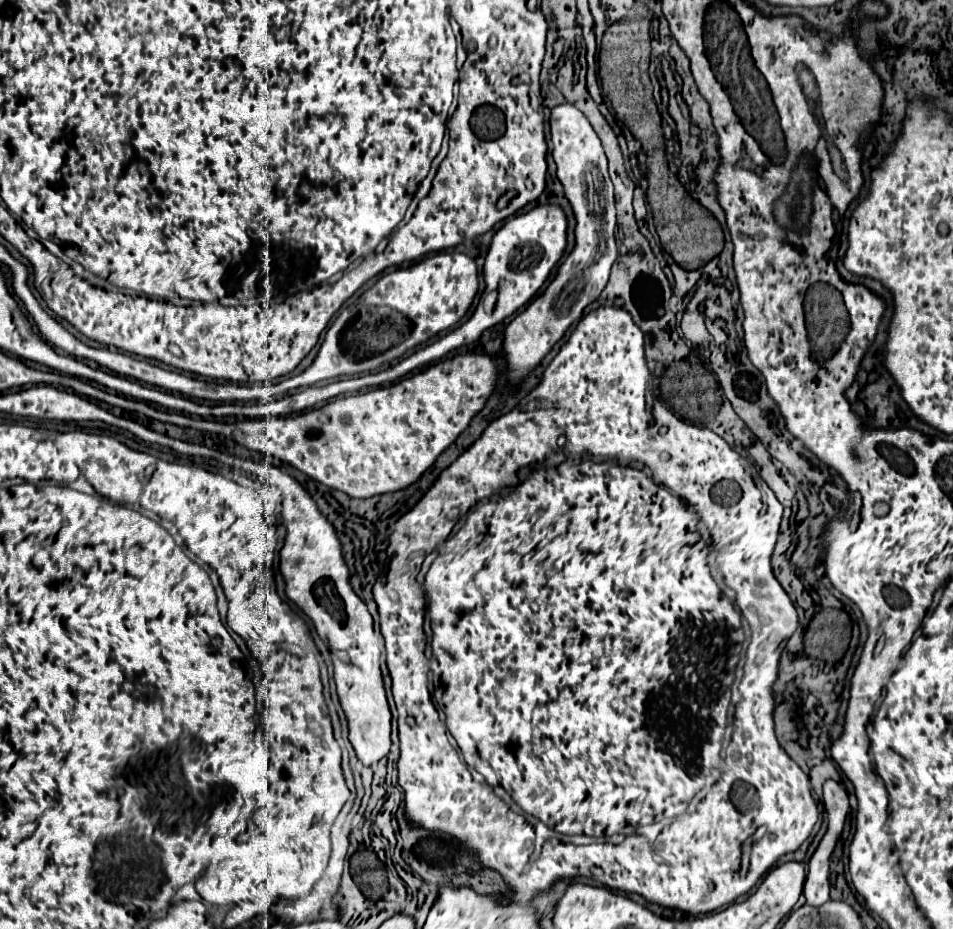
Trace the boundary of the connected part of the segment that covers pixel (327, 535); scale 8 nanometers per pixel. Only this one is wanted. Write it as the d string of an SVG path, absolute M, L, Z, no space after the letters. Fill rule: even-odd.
M268 466L268 476L266 480L276 484L282 490L282 511L281 523L286 526L286 544L280 550L280 572L286 582L286 596L314 622L314 628L318 636L328 644L332 664L334 664L334 682L336 682L336 692L340 698L340 706L348 718L350 726L350 742L356 750L356 756L362 764L374 766L378 760L382 760L388 750L390 750L390 708L386 702L386 690L382 682L382 670L380 670L380 646L378 646L378 636L372 626L372 616L366 608L366 604L356 596L356 592L350 586L348 580L348 566L342 556L342 544L336 536L336 530L332 524L326 520L326 516L318 510L316 502L310 498L310 494L286 472Z

